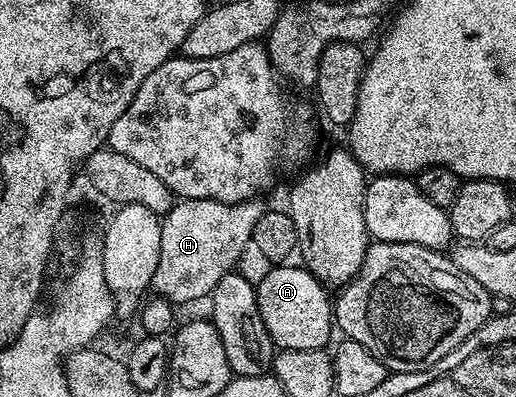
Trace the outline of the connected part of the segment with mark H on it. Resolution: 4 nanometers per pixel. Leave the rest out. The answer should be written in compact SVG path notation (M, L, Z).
M199 198L198 200L178 199L173 209L161 221L162 238L160 239L159 266L155 269L152 291L162 296L174 306L189 304L192 300L212 297L215 286L219 286L219 278L238 267L245 247L249 248L253 231L259 218L264 216L267 204L264 199L254 198L238 204L224 204L218 200Z

